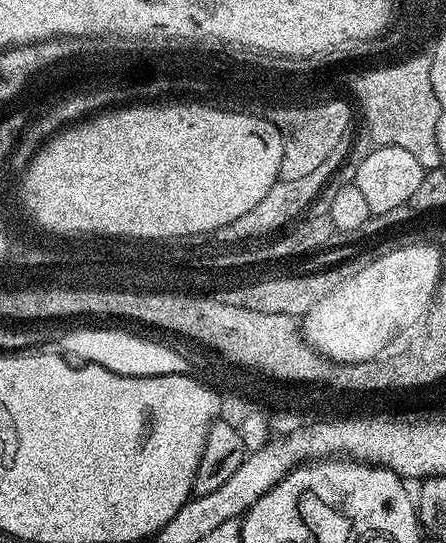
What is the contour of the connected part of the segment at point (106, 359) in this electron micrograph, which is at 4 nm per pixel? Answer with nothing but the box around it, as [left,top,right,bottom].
[64,328,190,376]

